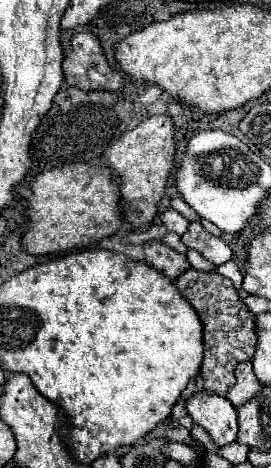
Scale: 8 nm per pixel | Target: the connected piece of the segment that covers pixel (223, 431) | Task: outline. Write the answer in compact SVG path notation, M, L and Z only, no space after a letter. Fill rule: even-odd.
M200 391L186 401L186 409L194 423L212 437L216 447L224 447L236 441L236 409L226 397Z

